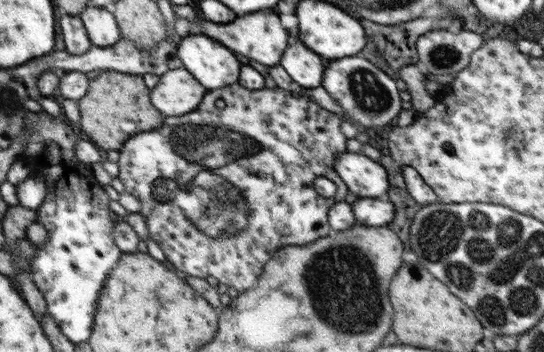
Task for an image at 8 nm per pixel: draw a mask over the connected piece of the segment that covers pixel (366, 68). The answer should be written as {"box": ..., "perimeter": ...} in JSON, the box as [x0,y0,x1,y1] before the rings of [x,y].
{"box":[321,55,402,129],"perimeter":[[[359,55],[331,61],[325,69],[321,83],[329,95],[342,107],[347,120],[355,119],[355,122],[372,129],[396,123],[402,110],[402,99],[399,97],[400,91],[395,84],[395,80],[376,67],[372,59],[361,59]]]}

